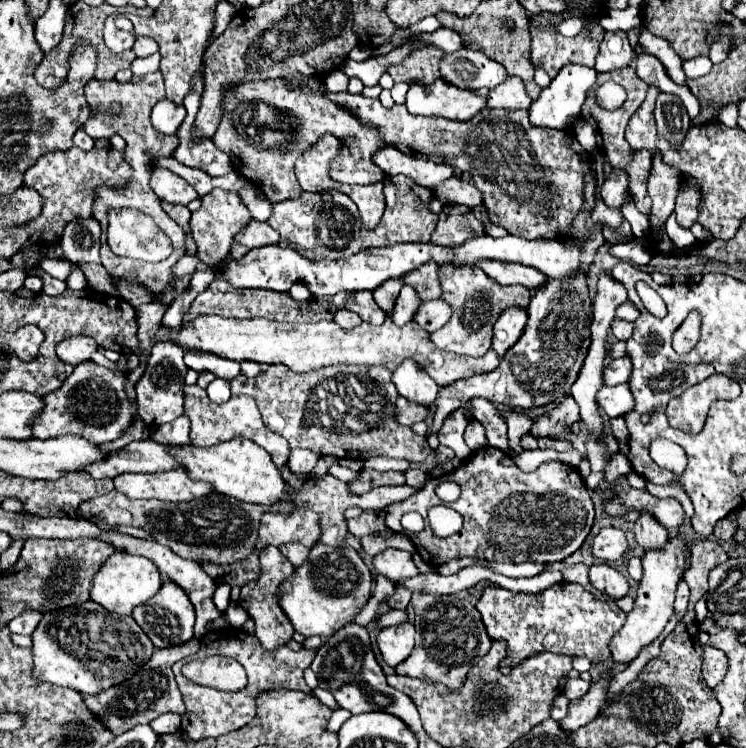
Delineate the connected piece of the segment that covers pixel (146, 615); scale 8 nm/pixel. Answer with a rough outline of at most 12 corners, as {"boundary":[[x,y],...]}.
{"boundary":[[170,580],[132,616],[156,648],[194,636],[194,608]]}

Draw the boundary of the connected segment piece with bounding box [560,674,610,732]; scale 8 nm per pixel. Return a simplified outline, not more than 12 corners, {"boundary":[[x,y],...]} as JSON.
{"boundary":[[610,674],[570,702],[560,720],[564,732],[576,732],[600,714]]}

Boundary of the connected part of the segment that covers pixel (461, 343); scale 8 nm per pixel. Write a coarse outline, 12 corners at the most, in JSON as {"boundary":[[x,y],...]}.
{"boundary":[[440,264],[452,316],[430,338],[480,358],[500,312],[530,290],[500,286],[480,268]]}

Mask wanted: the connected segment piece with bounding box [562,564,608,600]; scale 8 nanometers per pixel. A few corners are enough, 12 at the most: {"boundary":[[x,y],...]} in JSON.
{"boundary":[[572,564],[562,570],[564,582],[578,582],[598,600],[608,600],[588,584],[588,566]]}

